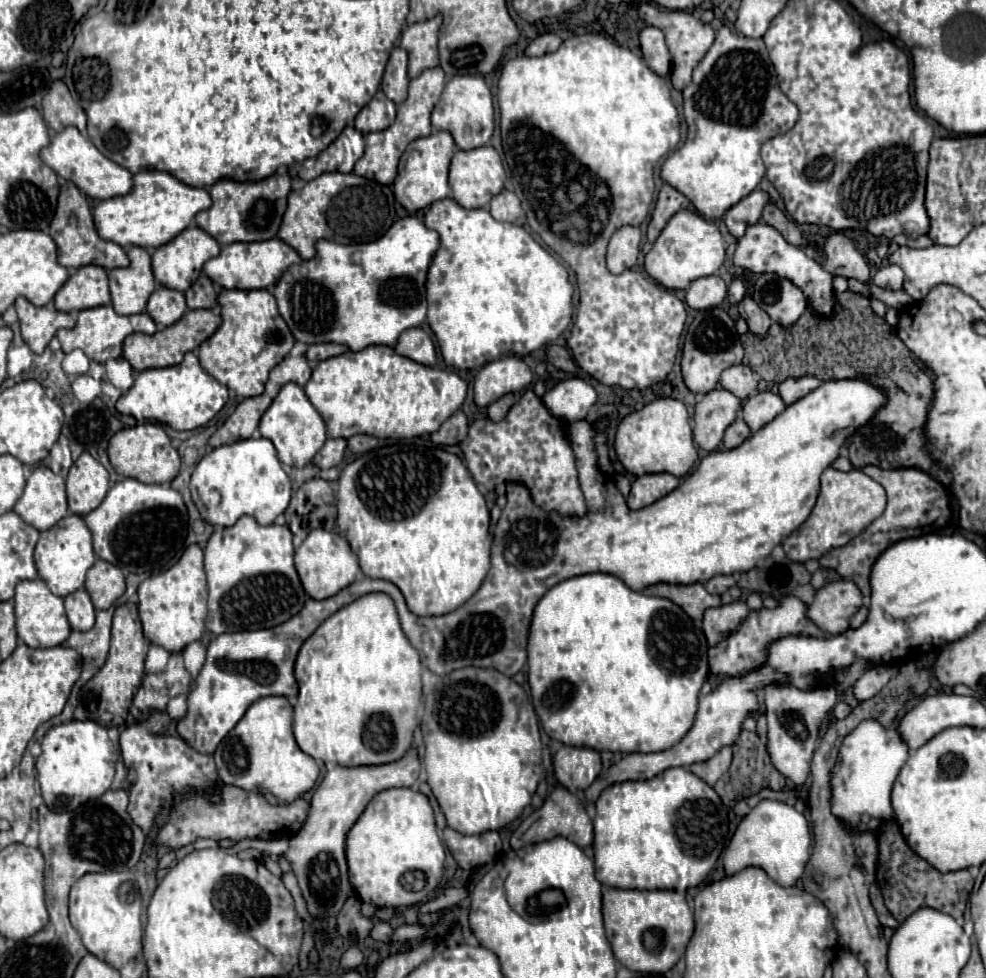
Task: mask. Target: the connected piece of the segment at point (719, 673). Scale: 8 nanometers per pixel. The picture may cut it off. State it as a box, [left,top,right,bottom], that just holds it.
[708,597,824,679]

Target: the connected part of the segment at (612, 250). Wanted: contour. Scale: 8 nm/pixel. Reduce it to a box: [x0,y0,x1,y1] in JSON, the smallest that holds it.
[606,225,642,273]

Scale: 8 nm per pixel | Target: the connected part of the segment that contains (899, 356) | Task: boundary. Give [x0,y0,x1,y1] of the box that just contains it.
[740,291,934,473]

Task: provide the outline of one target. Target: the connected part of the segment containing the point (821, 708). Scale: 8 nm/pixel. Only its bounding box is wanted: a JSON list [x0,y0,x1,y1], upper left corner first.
[764,685,838,785]

